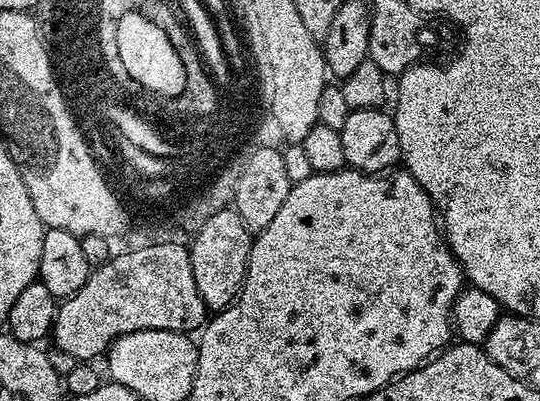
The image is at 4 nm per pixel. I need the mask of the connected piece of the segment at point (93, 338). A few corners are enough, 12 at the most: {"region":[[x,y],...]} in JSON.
{"region":[[179,240],[111,257],[62,299],[54,349],[76,363],[209,311]]}

